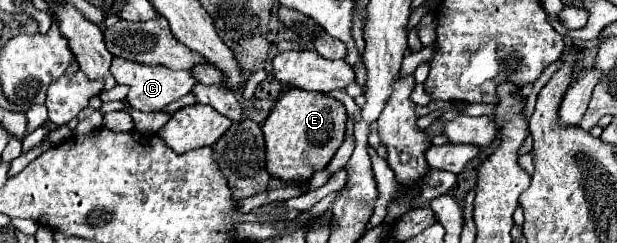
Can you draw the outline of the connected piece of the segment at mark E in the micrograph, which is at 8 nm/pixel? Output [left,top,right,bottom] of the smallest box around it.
[263,88,347,182]

